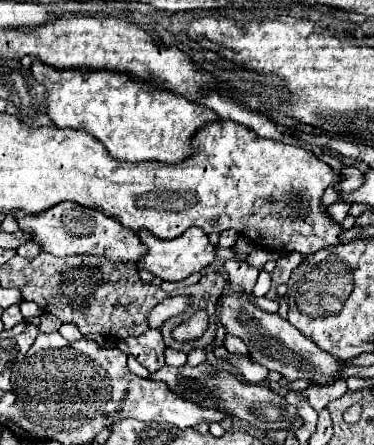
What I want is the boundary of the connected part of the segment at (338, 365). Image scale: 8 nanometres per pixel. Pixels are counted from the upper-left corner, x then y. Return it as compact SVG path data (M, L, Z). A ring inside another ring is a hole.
M229 292L221 300L221 324L227 328L227 332L239 336L247 344L253 362L265 366L267 370L279 372L289 382L303 378L309 382L317 382L321 386L329 386L341 378L343 360L337 360L329 352L323 352L321 348L317 348L313 340L305 338L279 314L267 314L259 310L239 292Z

